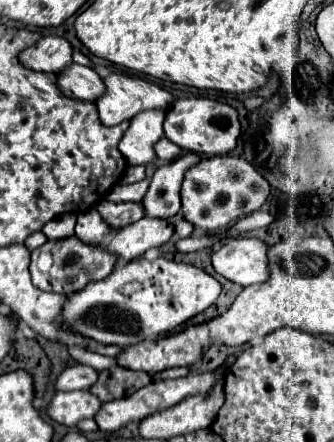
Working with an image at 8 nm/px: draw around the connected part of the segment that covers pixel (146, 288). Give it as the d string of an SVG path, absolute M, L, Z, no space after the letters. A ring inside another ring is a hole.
M137 258L113 270L109 278L91 282L85 290L77 290L77 294L69 294L65 298L65 310L61 310L61 322L65 322L69 330L77 330L77 334L93 338L93 342L127 348L141 340L171 332L207 310L219 294L221 284L201 268L167 258Z

